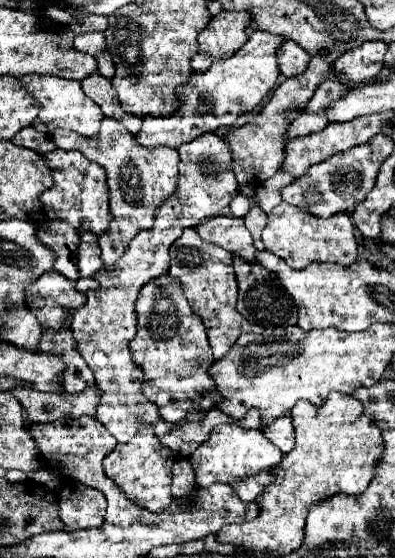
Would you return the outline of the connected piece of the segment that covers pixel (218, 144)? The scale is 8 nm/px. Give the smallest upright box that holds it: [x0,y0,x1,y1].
[71,134,237,442]

